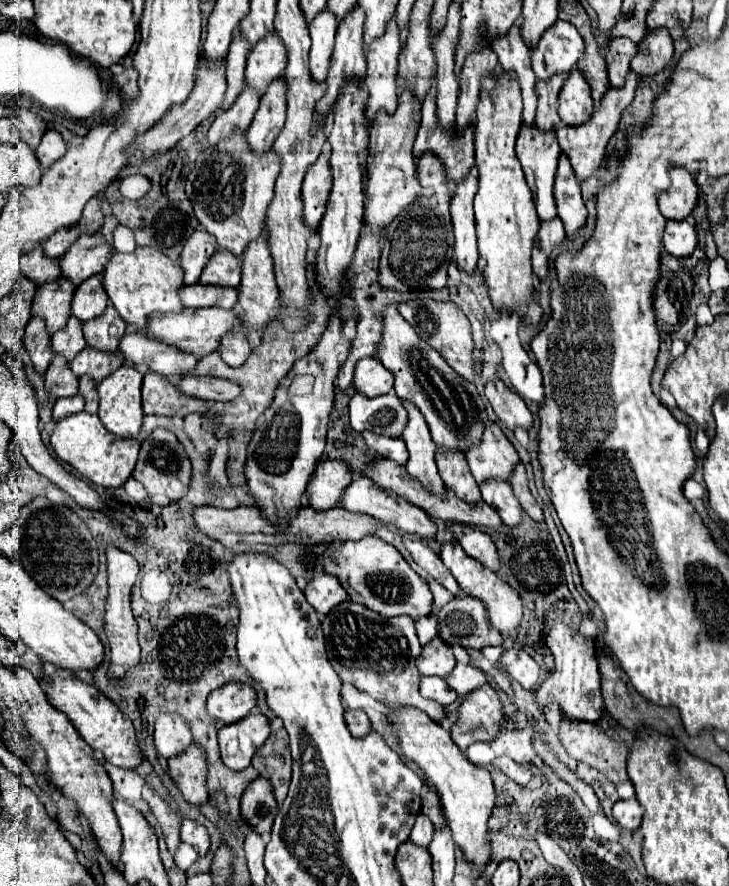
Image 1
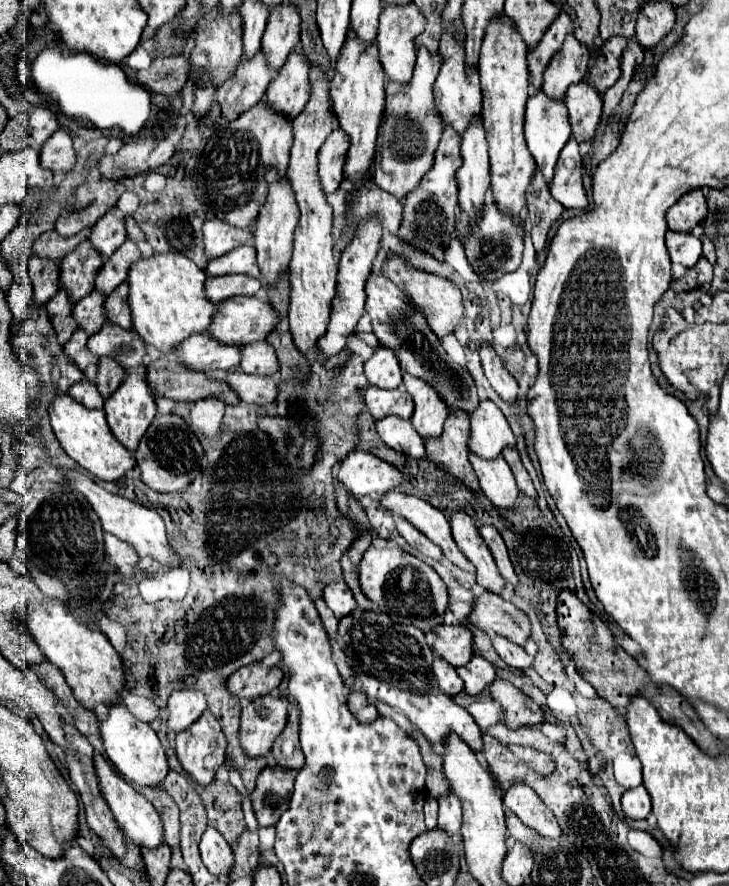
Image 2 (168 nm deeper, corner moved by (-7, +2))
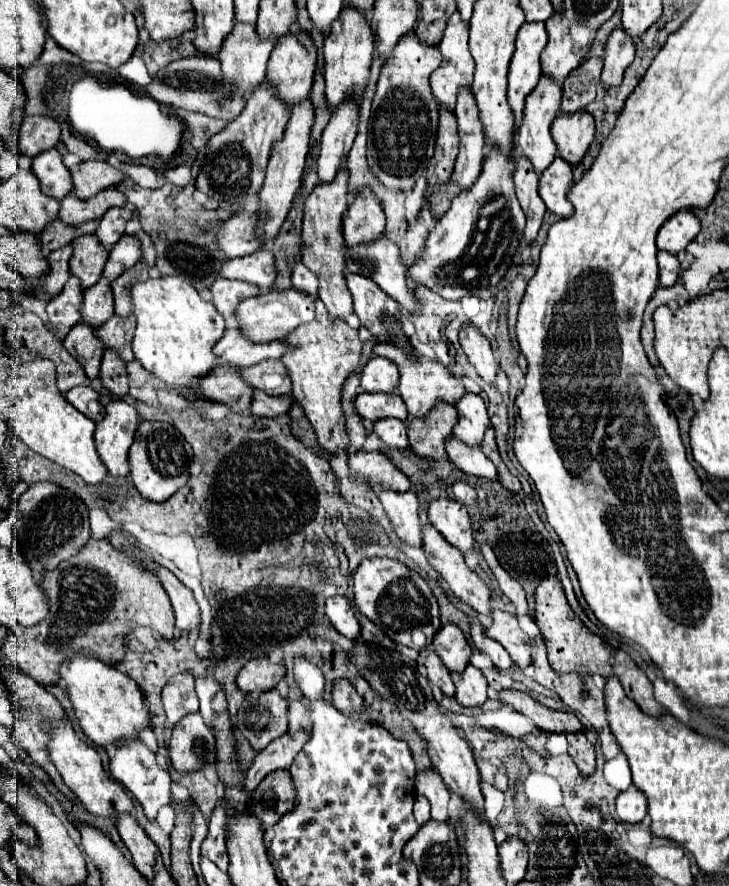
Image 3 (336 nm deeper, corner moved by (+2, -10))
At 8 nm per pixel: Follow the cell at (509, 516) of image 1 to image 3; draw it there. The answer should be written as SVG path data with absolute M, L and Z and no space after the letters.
M454 435L446 437L446 453L448 457L468 475L478 475L478 477L492 477L496 479L496 467L494 463L488 461L488 457L482 453L480 447L470 447L462 445L462 441L456 441Z

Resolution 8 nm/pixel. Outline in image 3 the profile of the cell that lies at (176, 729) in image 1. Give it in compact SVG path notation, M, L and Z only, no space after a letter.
M178 673L162 689L166 717L176 725L184 715L198 711L198 695L194 691L194 675Z

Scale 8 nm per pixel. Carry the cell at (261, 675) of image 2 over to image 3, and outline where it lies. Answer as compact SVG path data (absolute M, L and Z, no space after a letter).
M258 657L254 661L248 661L240 673L238 673L238 687L248 693L268 691L272 689L286 673L284 663L270 663L266 657Z

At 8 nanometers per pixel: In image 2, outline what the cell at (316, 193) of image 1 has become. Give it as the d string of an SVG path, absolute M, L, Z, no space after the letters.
M333 129L327 141L319 149L319 179L325 195L337 191L343 181L343 163L347 153L347 135L341 129Z

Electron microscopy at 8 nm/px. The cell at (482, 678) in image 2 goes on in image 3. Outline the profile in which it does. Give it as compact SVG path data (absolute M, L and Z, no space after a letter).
M468 665L462 673L452 673L452 681L456 685L454 697L462 707L480 707L488 699L486 677L474 665Z

